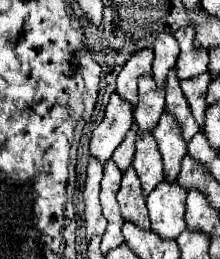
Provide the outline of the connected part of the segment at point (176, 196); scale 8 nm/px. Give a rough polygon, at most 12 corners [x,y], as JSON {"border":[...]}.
{"border":[[162,180],[148,196],[152,230],[176,238],[184,228],[186,188]]}

